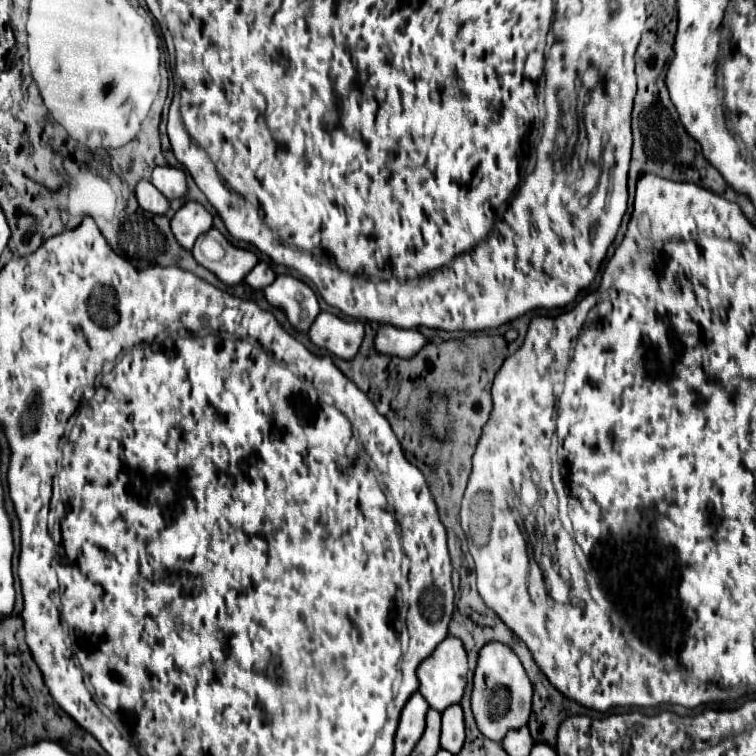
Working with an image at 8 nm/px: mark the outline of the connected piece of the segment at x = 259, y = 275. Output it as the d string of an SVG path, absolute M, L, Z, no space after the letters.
M259 262L259 264L245 276L243 282L247 282L247 286L251 286L251 288L255 288L255 290L261 290L261 288L269 286L273 280L275 280L273 270L271 270L265 262Z

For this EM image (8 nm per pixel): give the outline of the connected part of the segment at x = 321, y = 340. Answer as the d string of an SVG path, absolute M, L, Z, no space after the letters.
M321 312L309 330L309 340L317 348L329 350L337 358L351 360L363 340L363 324L343 320L331 312Z

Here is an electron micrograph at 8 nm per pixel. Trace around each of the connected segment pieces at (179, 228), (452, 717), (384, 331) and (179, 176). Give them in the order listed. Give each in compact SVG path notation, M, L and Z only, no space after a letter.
M185 202L171 218L171 232L185 250L191 250L197 236L211 228L211 222L211 214L201 204Z
M449 706L443 712L441 718L441 748L457 754L463 746L463 738L465 738L465 726L463 726L463 712L461 706Z
M379 324L373 346L379 354L397 356L397 358L411 358L425 346L425 336L417 330L399 330L391 324Z
M159 166L153 170L151 176L151 184L167 198L183 198L183 194L187 192L187 184L185 184L185 172L179 168L171 168L171 166Z

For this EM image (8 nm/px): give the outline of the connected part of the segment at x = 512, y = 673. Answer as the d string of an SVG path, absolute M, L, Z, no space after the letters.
M489 642L479 650L477 668L473 674L473 692L471 692L471 710L477 722L479 732L493 742L501 742L509 730L517 730L527 724L531 714L531 696L533 686L515 654L501 642Z

